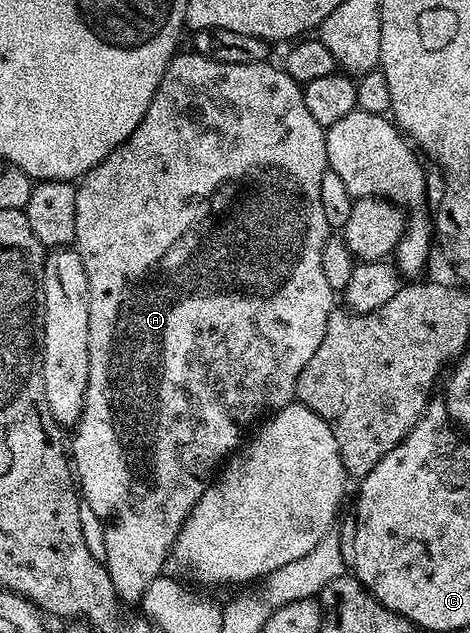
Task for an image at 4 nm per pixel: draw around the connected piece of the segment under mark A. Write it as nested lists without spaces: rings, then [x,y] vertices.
[[[194,53],[176,54],[161,77],[161,85],[157,89],[149,109],[145,109],[145,117],[141,117],[141,125],[137,125],[137,129],[133,129],[131,136],[117,149],[113,149],[113,153],[109,153],[109,157],[105,157],[105,161],[98,163],[88,175],[84,175],[82,179],[78,180],[75,188],[77,229],[75,230],[73,250],[81,257],[81,261],[85,265],[85,277],[89,281],[89,381],[85,389],[85,405],[79,422],[73,428],[75,440],[72,443],[70,440],[69,451],[73,456],[73,474],[81,488],[82,502],[87,503],[89,509],[93,509],[93,513],[97,513],[97,517],[103,522],[103,536],[105,537],[103,559],[109,577],[115,586],[119,602],[124,605],[138,604],[146,593],[148,585],[155,578],[164,574],[163,566],[169,563],[171,549],[176,537],[179,536],[183,522],[187,520],[189,513],[197,505],[197,501],[201,501],[205,489],[212,482],[216,472],[222,468],[225,460],[239,449],[241,440],[244,438],[243,427],[249,426],[250,423],[258,424],[264,417],[270,416],[293,402],[297,377],[301,377],[301,369],[305,369],[309,357],[313,357],[313,353],[317,353],[317,345],[321,345],[321,337],[325,337],[325,325],[337,303],[336,292],[331,290],[329,281],[325,281],[325,273],[321,273],[321,249],[325,247],[325,241],[333,231],[333,228],[325,221],[325,208],[321,206],[321,177],[329,170],[327,166],[327,132],[309,114],[309,108],[305,105],[303,87],[295,83],[293,77],[289,77],[282,66],[274,67],[273,63],[268,61],[249,65],[233,65],[213,61],[209,57]]]

